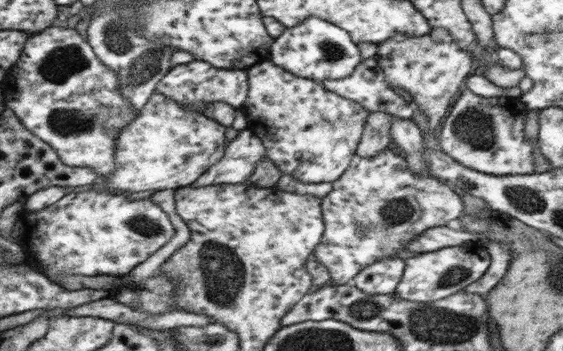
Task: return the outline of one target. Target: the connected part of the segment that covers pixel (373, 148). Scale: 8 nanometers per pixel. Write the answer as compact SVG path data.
M384 112L368 113L365 118L362 136L358 139L355 154L360 158L374 156L376 152L389 150L392 145L390 138L390 119L392 116Z

